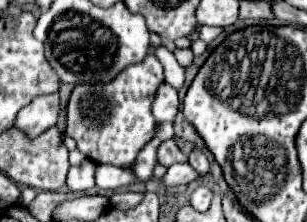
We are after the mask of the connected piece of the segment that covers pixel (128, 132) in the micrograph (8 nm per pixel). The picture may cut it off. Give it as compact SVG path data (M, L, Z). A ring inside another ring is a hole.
M147 54L141 64L131 64L109 84L77 84L67 102L65 134L71 136L77 142L77 150L95 164L129 168L137 152L153 138L157 122L151 114L151 102L161 82L163 68L153 54Z

